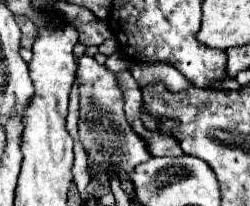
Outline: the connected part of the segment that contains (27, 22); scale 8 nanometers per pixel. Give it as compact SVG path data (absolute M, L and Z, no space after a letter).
M16 16L16 22L18 22L20 30L22 30L22 46L30 50L32 44L34 44L34 40L36 40L38 28L36 28L36 24L34 24L30 18L26 18L26 16Z

